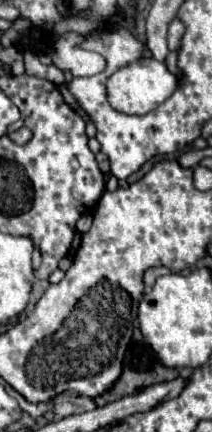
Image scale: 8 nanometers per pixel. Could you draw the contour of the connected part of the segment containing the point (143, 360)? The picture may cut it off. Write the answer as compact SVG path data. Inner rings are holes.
M133 336L133 342L125 354L123 360L123 374L121 378L113 384L113 388L95 398L99 406L107 406L107 402L115 402L127 394L135 394L147 386L167 382L179 376L177 368L163 366L159 358L155 358L155 352L137 336Z

